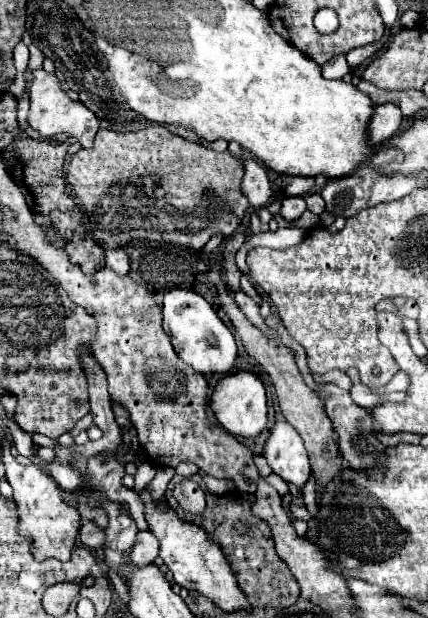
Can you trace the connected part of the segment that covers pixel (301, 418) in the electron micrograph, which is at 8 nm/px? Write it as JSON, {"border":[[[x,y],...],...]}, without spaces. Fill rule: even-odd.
{"border":[[[216,265],[214,269],[210,269],[206,273],[206,279],[210,283],[214,283],[218,287],[218,293],[220,293],[220,301],[222,301],[222,309],[224,313],[230,317],[236,333],[240,335],[240,341],[246,349],[246,353],[250,357],[254,357],[266,371],[268,375],[272,377],[272,383],[276,387],[276,395],[278,395],[278,403],[280,403],[280,409],[286,417],[288,423],[292,423],[292,427],[302,435],[304,439],[304,445],[308,449],[308,455],[310,455],[310,465],[312,465],[312,475],[316,479],[316,491],[318,493],[324,493],[326,485],[342,473],[342,455],[338,453],[338,447],[336,447],[336,439],[334,439],[334,431],[332,431],[332,423],[324,411],[324,403],[320,401],[320,397],[304,383],[298,367],[296,367],[296,361],[294,361],[294,353],[288,349],[288,347],[278,347],[274,343],[270,343],[248,319],[246,315],[242,315],[242,311],[238,309],[238,305],[234,303],[234,299],[228,295],[226,291],[226,285],[222,281],[222,275],[220,275],[220,267]]]}

